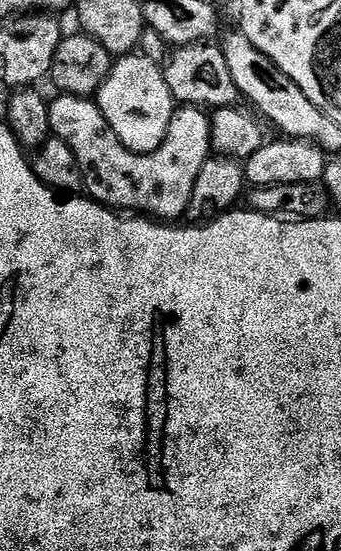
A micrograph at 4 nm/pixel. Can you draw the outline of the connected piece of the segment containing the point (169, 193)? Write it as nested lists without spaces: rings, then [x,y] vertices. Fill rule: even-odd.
[[[56,94],[50,100],[49,125],[51,135],[65,141],[73,153],[77,153],[77,161],[85,176],[85,191],[96,203],[120,213],[138,213],[156,221],[179,221],[186,216],[189,197],[193,197],[193,185],[197,185],[197,173],[201,173],[201,165],[213,154],[211,145],[211,121],[206,110],[198,107],[180,106],[167,130],[165,141],[153,153],[138,155],[131,151],[113,133],[109,121],[101,113],[98,102],[94,98],[81,95]]]

